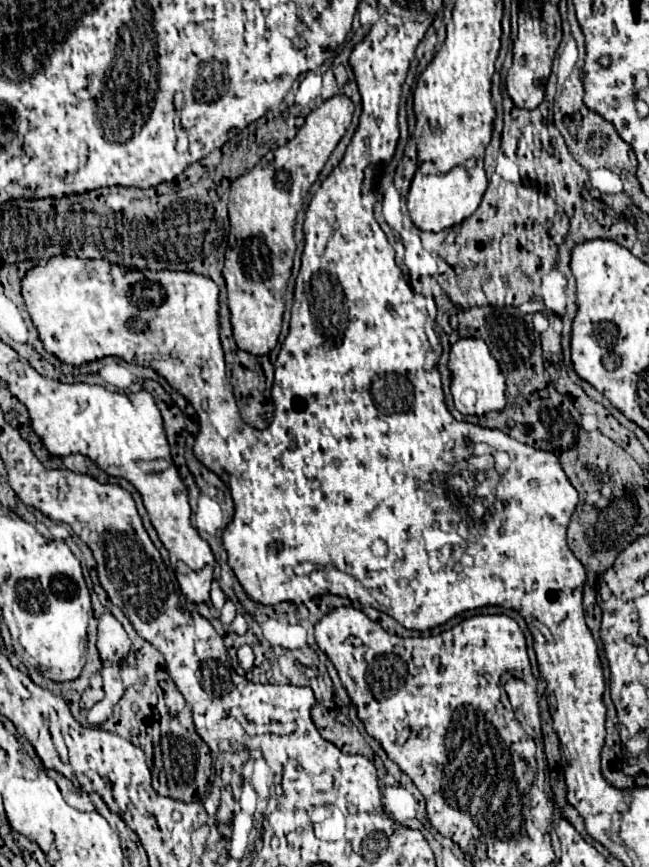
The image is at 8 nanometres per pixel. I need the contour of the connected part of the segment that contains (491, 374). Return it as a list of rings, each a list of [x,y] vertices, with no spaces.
[[[470,337],[454,343],[450,351],[450,371],[454,405],[462,415],[482,417],[490,411],[502,411],[506,407],[506,377],[482,339]]]

